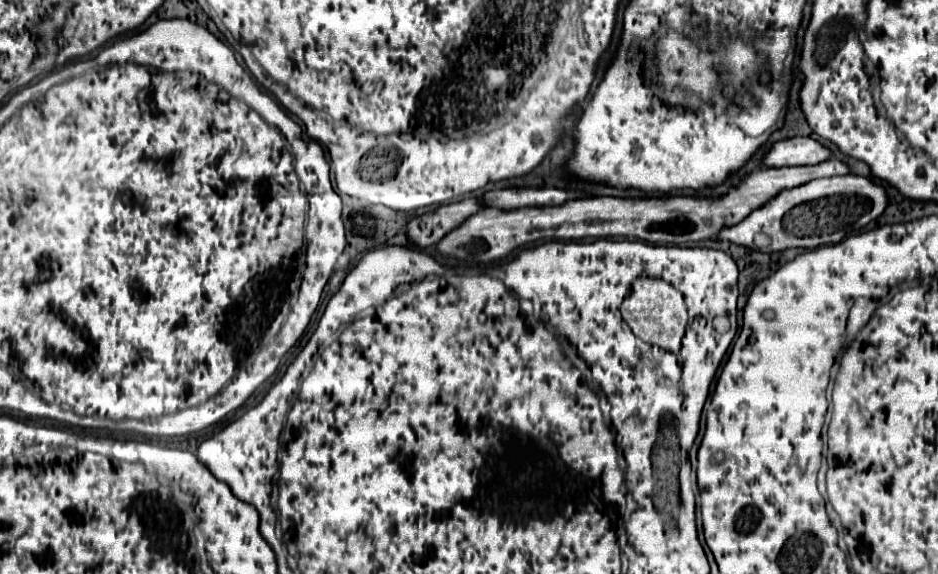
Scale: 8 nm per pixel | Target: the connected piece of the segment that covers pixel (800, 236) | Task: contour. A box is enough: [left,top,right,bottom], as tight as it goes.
[719,175,889,253]

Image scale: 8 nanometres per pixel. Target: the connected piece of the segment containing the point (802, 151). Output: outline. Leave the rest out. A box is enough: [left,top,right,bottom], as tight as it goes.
[763,137,831,167]

